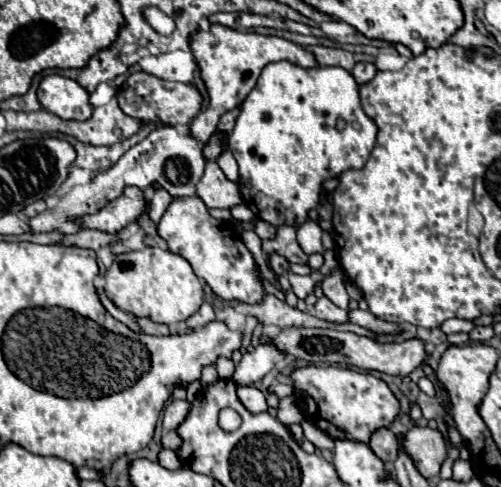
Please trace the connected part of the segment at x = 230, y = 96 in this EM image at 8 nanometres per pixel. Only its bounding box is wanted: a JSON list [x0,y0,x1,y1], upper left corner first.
[190,25,318,145]

